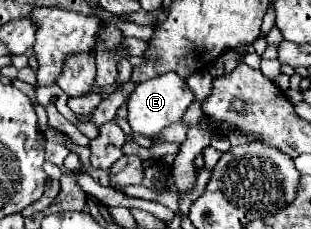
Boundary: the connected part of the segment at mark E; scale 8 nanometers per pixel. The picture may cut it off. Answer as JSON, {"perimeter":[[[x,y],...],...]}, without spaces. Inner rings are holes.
{"perimeter":[[[166,73],[160,77],[148,79],[144,83],[138,83],[128,99],[128,123],[132,131],[144,135],[146,139],[154,139],[160,131],[164,131],[164,127],[172,125],[174,121],[180,121],[192,101],[194,101],[192,91],[188,89],[186,81],[176,73]]]}

